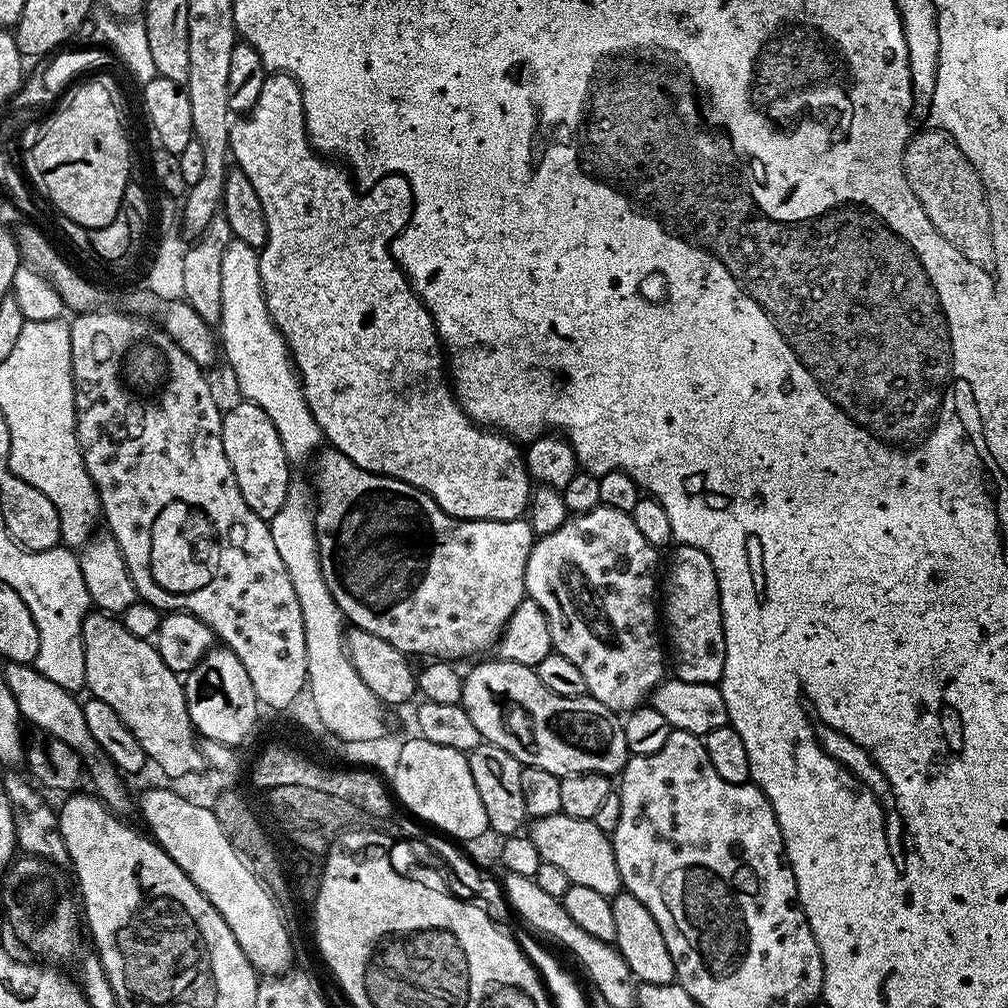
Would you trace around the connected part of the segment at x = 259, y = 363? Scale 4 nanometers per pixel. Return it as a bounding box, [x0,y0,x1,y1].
[218,238,322,443]

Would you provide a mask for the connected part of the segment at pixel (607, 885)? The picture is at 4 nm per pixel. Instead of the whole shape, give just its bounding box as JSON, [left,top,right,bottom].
[530,811,621,898]

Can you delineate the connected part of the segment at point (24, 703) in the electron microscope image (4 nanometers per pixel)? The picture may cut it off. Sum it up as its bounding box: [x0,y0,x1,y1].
[2,663,128,814]

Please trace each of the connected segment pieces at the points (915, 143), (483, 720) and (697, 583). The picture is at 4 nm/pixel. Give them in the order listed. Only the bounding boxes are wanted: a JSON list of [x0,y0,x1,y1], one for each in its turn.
[[904,130,995,269],[462,658,630,778],[662,544,726,684]]

